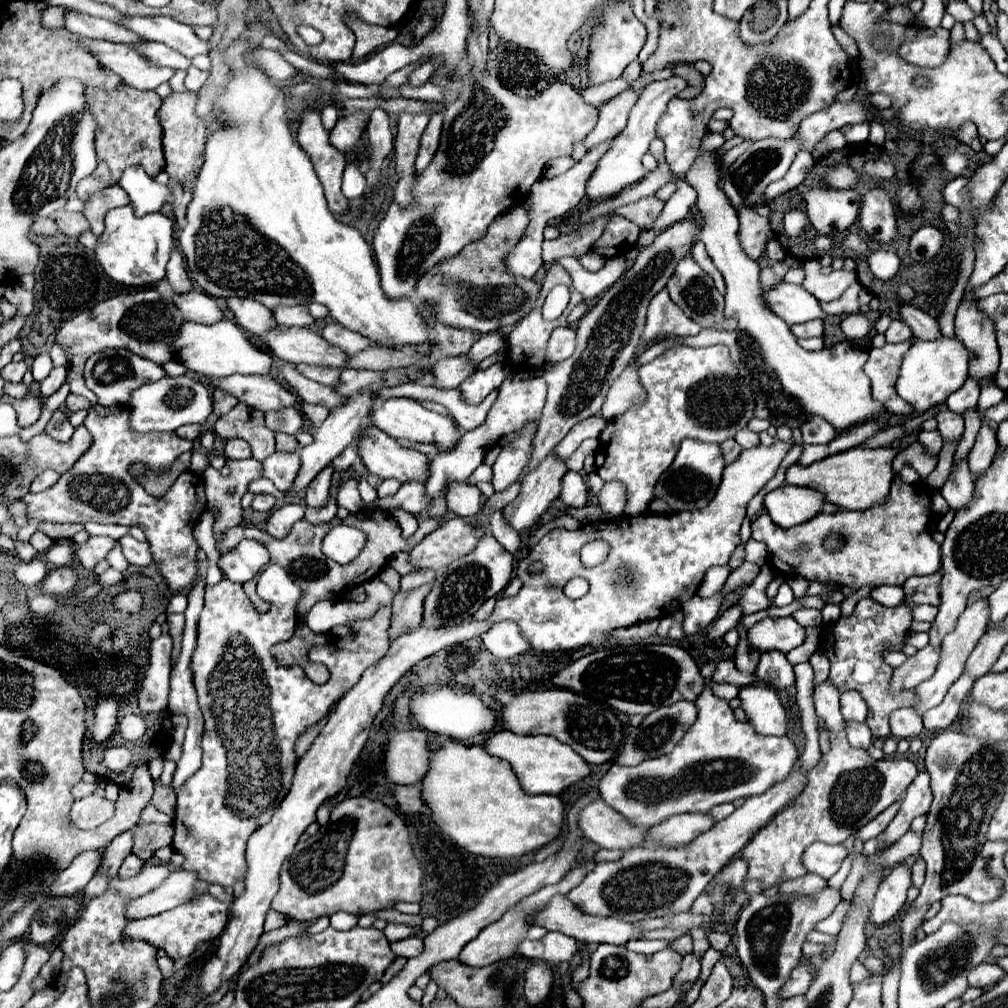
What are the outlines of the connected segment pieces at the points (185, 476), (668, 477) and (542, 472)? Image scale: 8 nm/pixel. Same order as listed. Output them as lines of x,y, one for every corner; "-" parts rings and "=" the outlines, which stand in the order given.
92,405
86,417
86,429
92,435
92,445
68,471
60,475
56,485
42,493
28,493
22,501
28,505
30,523
18,531
18,541
28,543
34,535
36,521
56,521
56,523
120,523
136,525
144,531
152,545
154,561
158,571
168,581
172,591
188,587
196,577
196,551
192,529
204,511
206,495
202,475
194,471
184,471
174,485
162,495
152,497
136,483
128,473
128,465
144,463
154,469
166,469
184,451
192,451
192,441
178,437
174,431
168,433
138,433
128,427
128,407
100,407
=
684,439
680,443
680,449
676,453
674,463
668,467
668,471
660,477
656,485
656,499
664,499
672,505
674,511
692,511
702,509
710,503
714,497
724,471
724,455
718,443
704,443
698,439
=
552,451
538,467
524,475
520,495
504,507
504,515
516,531
532,527
548,505
560,495
562,477
566,471
568,467
564,459

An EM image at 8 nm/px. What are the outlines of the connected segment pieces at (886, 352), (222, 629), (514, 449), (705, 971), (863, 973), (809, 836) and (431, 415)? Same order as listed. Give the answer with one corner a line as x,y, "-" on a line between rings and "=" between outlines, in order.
886,343
884,347
872,347
870,349
870,359
864,365
866,375
872,379
872,395
880,403
888,407
890,413
896,415
910,415
912,407
904,403
894,391
896,385
896,375
902,363
902,355
908,351
912,343
=
268,565
260,575
260,595
272,603
272,609
268,613
258,613
252,603
248,601
246,593
242,591
240,583
232,581
220,581
214,587
206,587
206,603
204,611
200,615
198,625
198,645
192,655
192,671
194,671
194,683
198,691
198,703
204,713
206,729
202,739
204,759
200,771
192,775
184,787
180,787
178,803
176,803
176,817
174,827
178,829
174,833
172,847
186,857
184,869
198,873
200,879
196,883
196,897
204,895
208,891
208,883
218,883
222,887
230,887
236,879
244,877
246,871
246,841
248,837
264,823
270,821
276,807
284,801
294,771
296,771
296,741
300,735
306,733
308,727
320,723
324,715
328,715
330,707
346,693
350,691
362,677
362,673
378,663
388,647
388,627
390,627
390,609
380,609
372,619
358,621
352,625
354,639
340,639
332,641
330,645
322,647
320,651
310,651
308,659
316,663
324,663
330,671
330,679
324,685
312,683
304,669
280,669
280,665
272,659
270,647
288,641
296,627
296,603
302,595
300,587
290,574
279,566
=
528,421
522,427
522,431
518,431
518,437
502,447
498,459
492,467
494,469
492,485
496,491
508,489
524,473
524,467
528,465
530,455
532,455
532,439
534,439
536,429
538,429
536,421
=
704,955
704,957
702,957
702,971
700,971
700,977
698,977
700,983
706,983
710,971
712,971
712,967
714,967
714,963
716,963
718,959
720,959
720,955
=
856,961
856,963
852,965
852,969
850,969
850,983
856,985
856,983
868,979
868,977
870,977
870,971
868,971
860,961
=
830,681
818,683
814,689
814,705
816,705
816,715
822,717
828,725
828,729
832,731
832,749
828,755
822,755
820,763
810,769
808,773
808,785
802,791
802,795
796,797
792,807
786,807
784,811
780,811
766,827
762,827
746,845
746,849
742,851
742,859
748,861
748,875
746,879
760,879
764,883
764,887
772,887
774,883
782,883
784,879
794,879
804,875
804,867
802,867
802,853
808,845
822,841
822,843
842,843
844,839
848,839
850,835
854,835
860,825
872,821
876,815
880,815
886,807
890,807
892,803
900,801
900,797
906,793
908,785
914,781
914,777
918,775
916,765
910,759
872,759
866,751
862,749
852,749
848,745
848,741
844,739
844,719
840,715
840,707
838,707
838,689
832,687
=
404,397
388,399
388,401
384,401
384,405
374,407
372,421
378,429
382,429
384,433
388,433
394,439
408,439
414,443
432,443
432,445
436,445
438,451
450,451
452,447
456,447
456,443
462,437
458,425
448,415
434,413
434,411
422,407
420,401
404,399

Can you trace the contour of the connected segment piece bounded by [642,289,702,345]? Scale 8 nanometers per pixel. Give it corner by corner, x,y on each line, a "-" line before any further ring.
662,289
652,297
648,305
648,319
646,319
646,329
642,333
642,345
668,335
686,337
686,335
698,335
700,331
702,327
692,319
688,319
684,311
670,299
668,291

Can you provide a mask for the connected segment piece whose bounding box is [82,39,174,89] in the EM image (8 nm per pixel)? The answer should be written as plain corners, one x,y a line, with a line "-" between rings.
82,39
82,43
96,55
100,65
116,71
128,85
136,89
156,89
160,83
170,81
170,77
174,75
174,69
152,65
128,45
94,39

